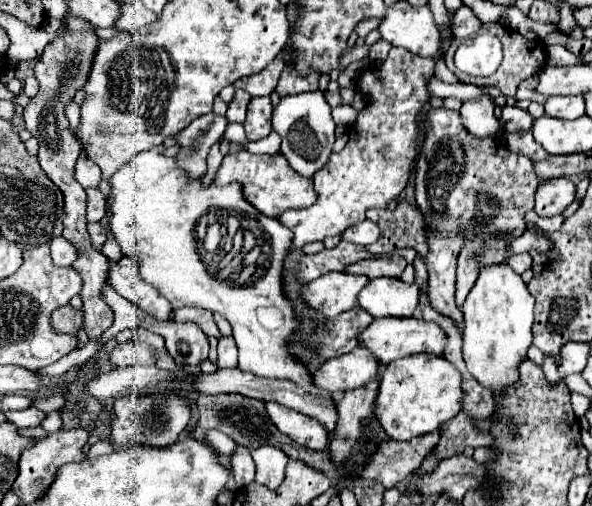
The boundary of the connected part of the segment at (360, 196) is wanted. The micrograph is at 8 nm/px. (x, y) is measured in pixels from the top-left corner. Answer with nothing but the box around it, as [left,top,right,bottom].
[277,48,435,248]

